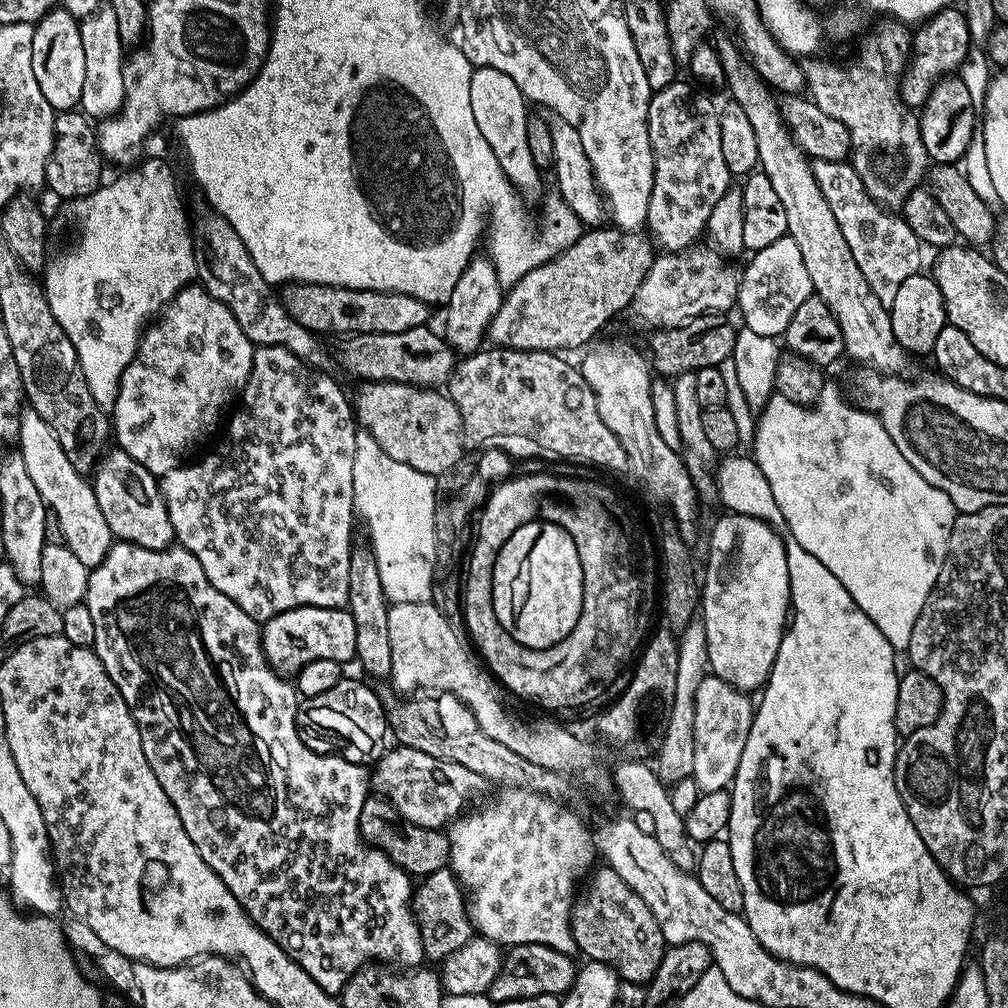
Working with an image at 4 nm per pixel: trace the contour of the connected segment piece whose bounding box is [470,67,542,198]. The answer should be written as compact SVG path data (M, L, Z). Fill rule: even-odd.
M473 67L470 78L470 111L474 113L474 122L478 122L482 138L486 138L490 150L494 150L494 158L498 158L498 166L502 166L502 174L506 174L508 181L524 198L539 194L542 176L542 170L534 166L530 145L526 143L526 126L530 119L528 108L529 101L525 100L522 90L518 90L514 78L502 74L502 70Z

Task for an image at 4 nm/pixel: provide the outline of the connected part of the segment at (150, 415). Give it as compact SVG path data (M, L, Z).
M203 286L181 289L165 305L159 319L143 329L136 357L120 379L118 398L110 413L115 443L157 478L181 467L191 457L188 455L219 426L220 419L222 424L229 415L250 378L253 362L254 345L243 334L231 310Z

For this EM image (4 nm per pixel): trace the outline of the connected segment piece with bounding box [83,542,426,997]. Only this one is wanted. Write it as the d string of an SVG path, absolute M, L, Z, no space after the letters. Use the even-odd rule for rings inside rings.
M113 543L106 558L97 568L89 571L88 589L84 591L83 603L87 604L90 619L94 621L94 650L102 666L106 666L106 674L110 674L114 686L118 686L118 694L126 698L126 706L130 706L130 714L140 727L142 750L146 750L146 762L150 762L150 770L154 770L158 782L162 782L162 790L166 790L166 798L170 798L174 810L178 810L178 818L182 818L182 826L186 826L190 842L198 846L198 854L206 858L206 866L210 866L210 870L214 870L214 874L226 882L230 894L238 898L248 917L269 938L278 942L284 953L298 962L298 966L302 966L302 970L306 970L306 974L310 974L310 978L314 978L322 990L335 997L339 997L346 982L350 982L350 978L366 964L423 965L426 957L413 908L413 877L403 872L381 848L365 844L360 837L360 815L370 792L369 769L362 764L346 762L346 758L335 754L327 756L310 750L310 746L302 742L296 729L298 693L285 677L268 665L260 637L262 628L258 621L250 618L250 614L246 614L238 602L226 598L222 590L214 590L198 558L194 558L190 550L179 546L146 550L137 544Z

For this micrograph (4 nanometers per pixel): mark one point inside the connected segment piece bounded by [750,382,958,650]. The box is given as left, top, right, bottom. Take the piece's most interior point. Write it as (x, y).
(849, 497)

